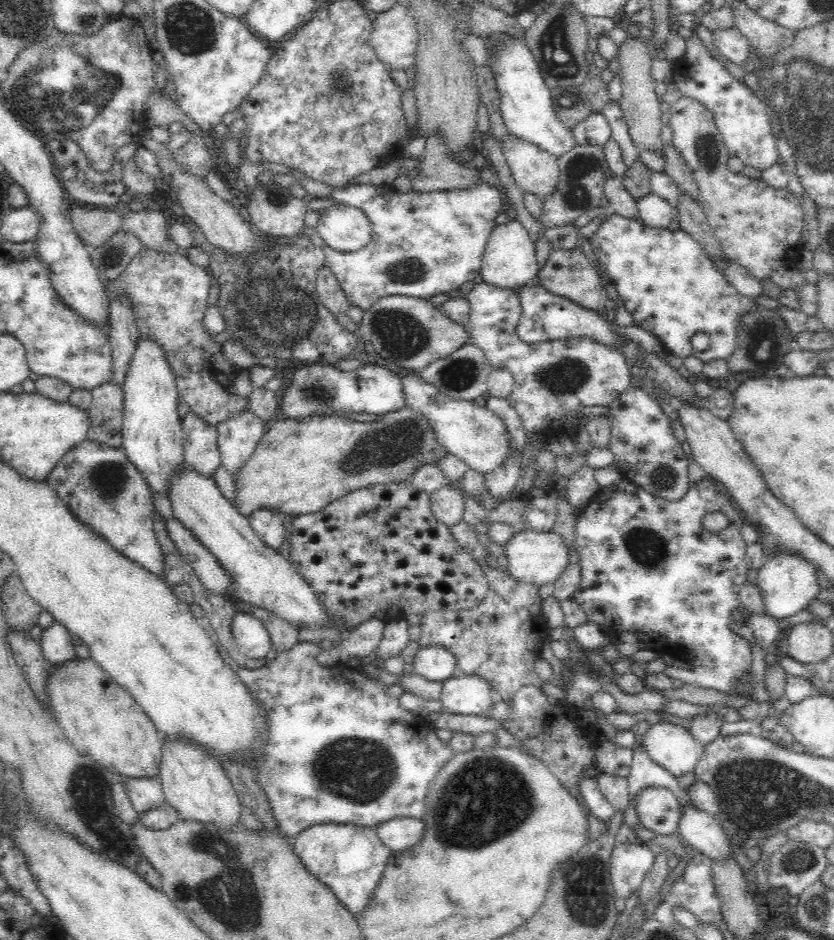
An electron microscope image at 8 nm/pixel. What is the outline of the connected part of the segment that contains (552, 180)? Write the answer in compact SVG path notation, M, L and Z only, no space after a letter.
M510 135L503 140L502 148L511 176L522 192L535 194L542 202L555 193L559 166L554 155Z

